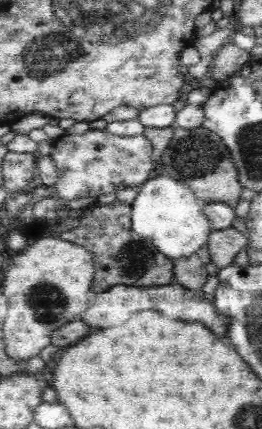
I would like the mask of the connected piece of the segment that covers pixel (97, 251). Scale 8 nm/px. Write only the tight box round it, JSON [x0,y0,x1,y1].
[59,201,174,295]

